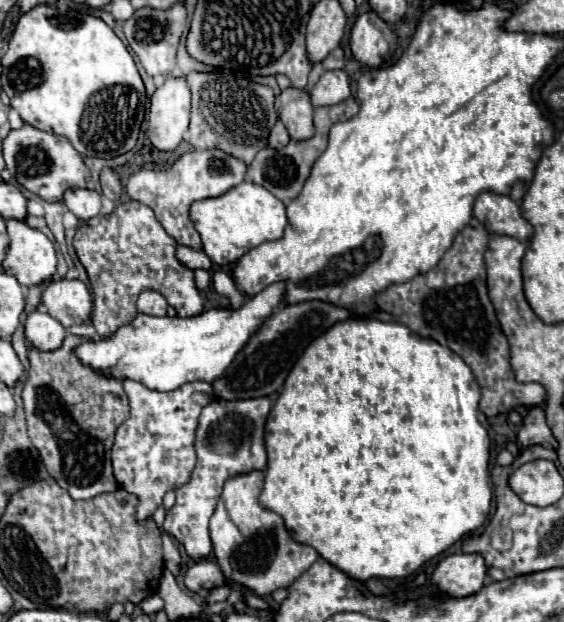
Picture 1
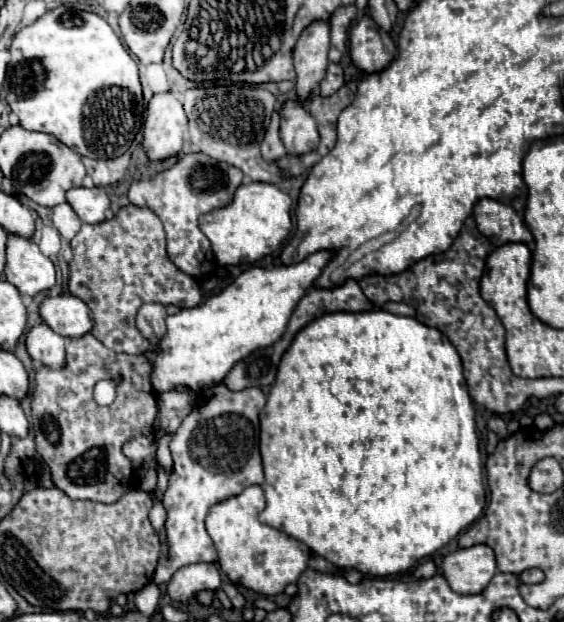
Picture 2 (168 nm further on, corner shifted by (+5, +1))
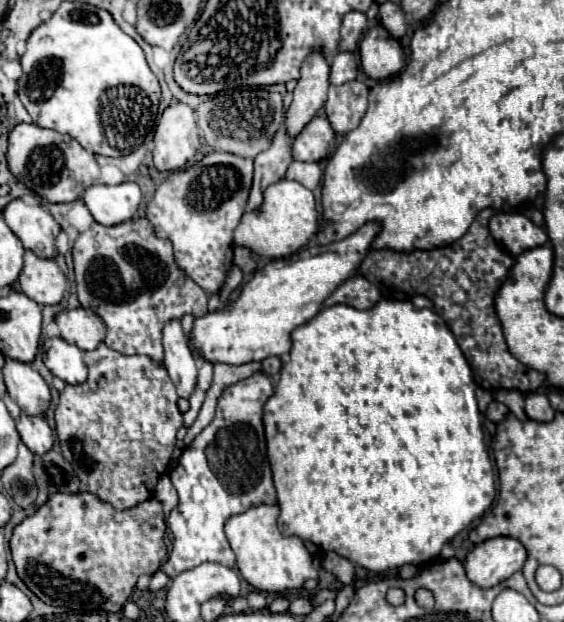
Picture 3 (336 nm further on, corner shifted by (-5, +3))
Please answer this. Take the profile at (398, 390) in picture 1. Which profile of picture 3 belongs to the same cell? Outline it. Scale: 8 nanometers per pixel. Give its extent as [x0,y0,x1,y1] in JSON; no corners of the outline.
[263,299,497,573]

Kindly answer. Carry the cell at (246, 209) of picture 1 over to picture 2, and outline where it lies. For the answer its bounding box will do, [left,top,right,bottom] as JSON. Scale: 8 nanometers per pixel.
[199,183,291,265]

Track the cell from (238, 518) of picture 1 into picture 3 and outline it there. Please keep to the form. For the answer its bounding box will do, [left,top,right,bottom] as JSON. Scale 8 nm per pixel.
[225,505,321,593]

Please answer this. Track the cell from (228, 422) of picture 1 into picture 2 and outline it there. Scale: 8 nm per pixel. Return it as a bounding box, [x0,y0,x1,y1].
[152,383,265,585]

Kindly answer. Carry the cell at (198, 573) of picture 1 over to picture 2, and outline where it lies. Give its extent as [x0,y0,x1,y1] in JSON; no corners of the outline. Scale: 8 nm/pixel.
[167,563,221,603]

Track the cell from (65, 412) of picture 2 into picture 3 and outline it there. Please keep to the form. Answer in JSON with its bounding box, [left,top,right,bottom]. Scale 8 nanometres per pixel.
[55,343,183,511]

